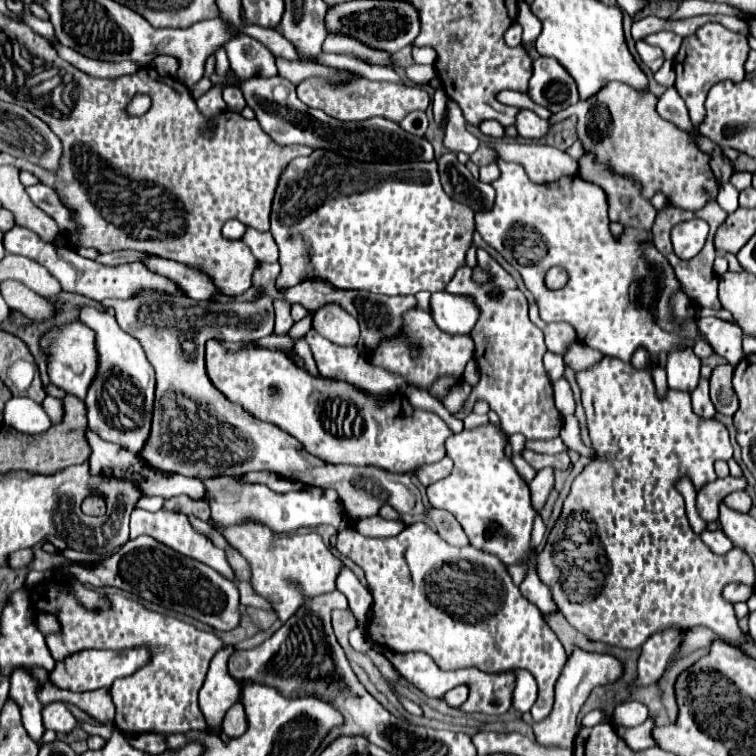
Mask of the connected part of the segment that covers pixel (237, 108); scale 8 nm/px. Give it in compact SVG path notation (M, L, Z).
M225 87L223 89L224 100L228 110L233 112L241 112L246 106L246 101L241 94L241 90L237 87Z

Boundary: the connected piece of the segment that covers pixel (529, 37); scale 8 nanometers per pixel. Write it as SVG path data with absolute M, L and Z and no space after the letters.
M521 2L521 4L519 4L519 18L517 18L517 22L523 26L523 44L533 42L533 40L539 36L539 32L541 32L541 22L539 22L539 18L531 12L531 8L529 8L527 2Z

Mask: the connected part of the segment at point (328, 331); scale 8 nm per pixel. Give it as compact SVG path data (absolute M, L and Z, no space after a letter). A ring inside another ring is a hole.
M323 306L319 314L313 316L313 328L327 338L329 342L337 344L337 346L355 346L359 340L359 324L355 318L351 318L345 310L341 310L339 306Z

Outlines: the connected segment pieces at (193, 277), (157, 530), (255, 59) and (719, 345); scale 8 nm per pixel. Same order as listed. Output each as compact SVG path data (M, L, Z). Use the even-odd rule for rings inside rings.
M145 256L141 262L147 270L171 278L171 282L179 284L179 290L193 300L209 300L213 294L219 294L217 288L211 284L211 280L191 266L177 264L165 258L155 258L155 256Z
M135 510L131 514L131 538L137 538L137 536L153 536L157 542L169 546L169 548L175 548L177 552L189 556L189 558L195 558L207 566L211 566L213 570L217 570L219 574L223 574L225 578L233 580L233 572L231 572L231 566L225 558L225 552L219 550L215 544L211 544L211 540L199 532L193 530L193 526L189 524L187 516L181 514L181 512L171 512L171 510L159 510L159 512L147 512L147 510Z
M237 36L235 40L225 44L227 56L231 60L231 68L239 78L251 78L251 76L277 76L275 56L259 44L255 38L249 36Z
M701 318L695 320L699 334L707 344L711 344L713 352L721 358L725 358L731 366L739 364L739 360L745 356L741 350L741 328L729 322L723 322L719 318Z

